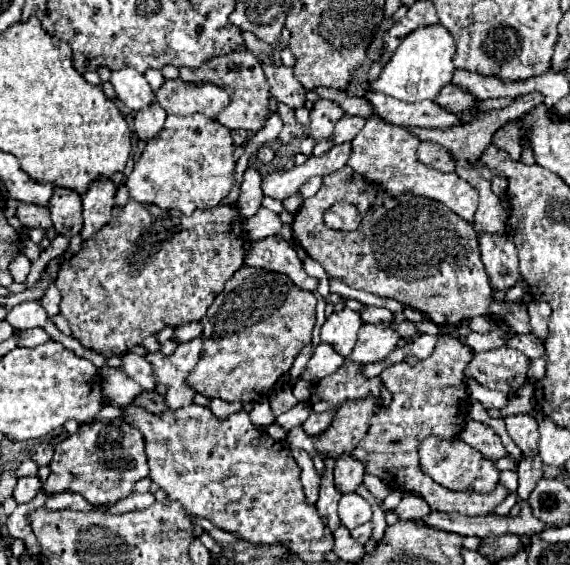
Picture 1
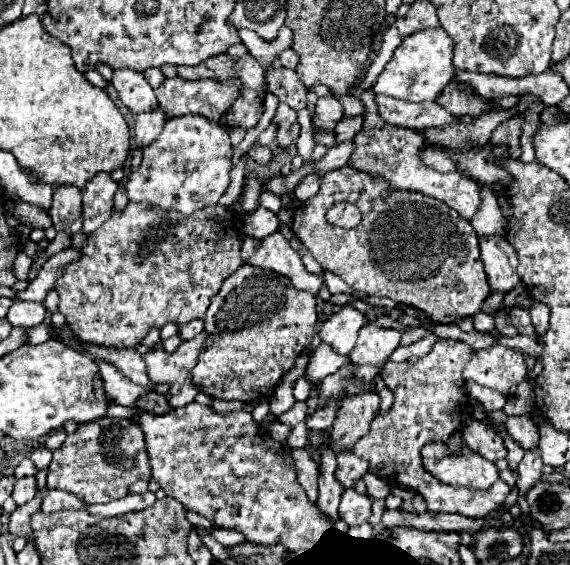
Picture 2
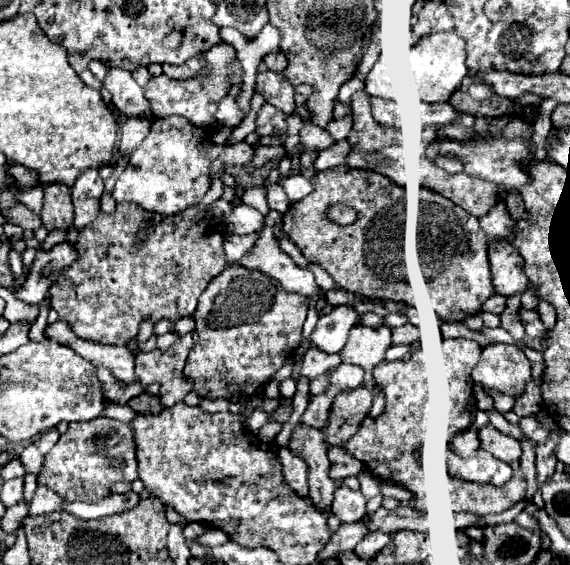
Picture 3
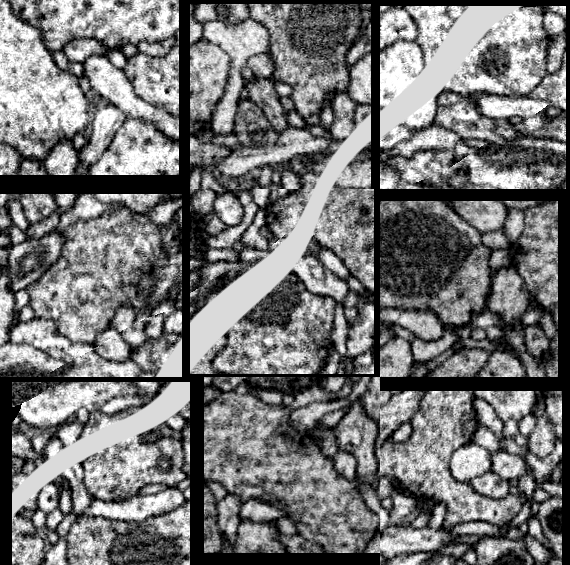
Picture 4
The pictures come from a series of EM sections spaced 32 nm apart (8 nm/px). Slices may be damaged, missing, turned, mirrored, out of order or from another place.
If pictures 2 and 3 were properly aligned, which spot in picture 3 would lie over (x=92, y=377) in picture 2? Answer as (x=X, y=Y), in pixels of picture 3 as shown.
(x=87, y=377)

